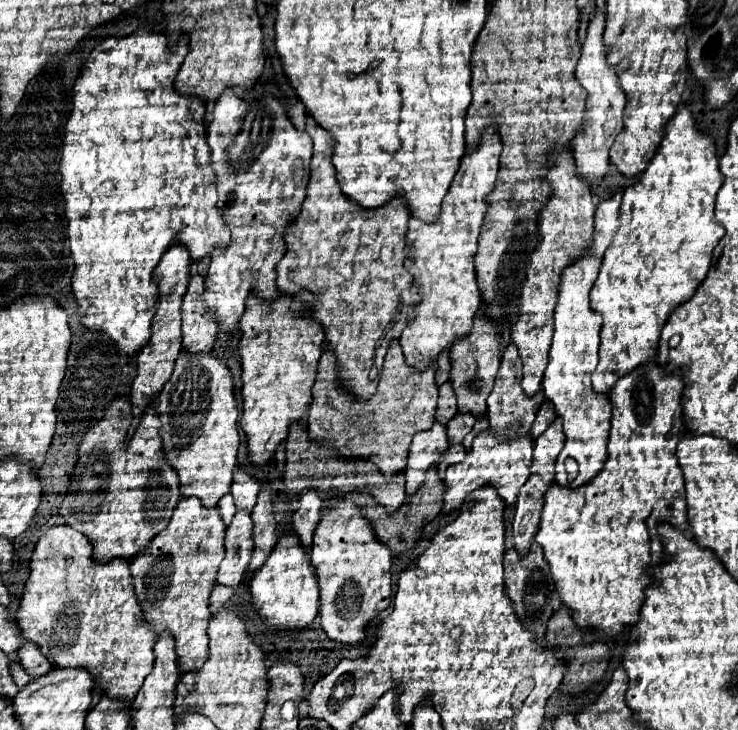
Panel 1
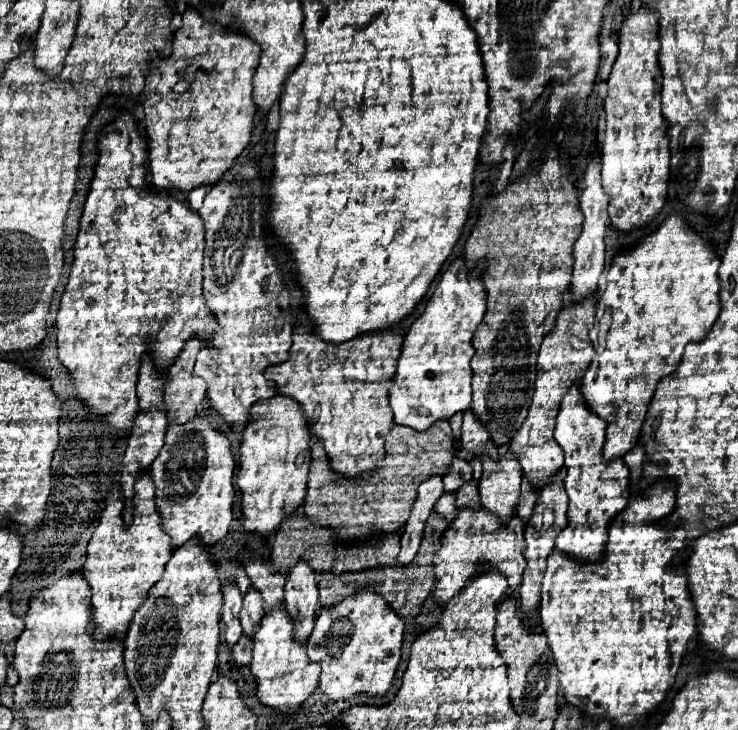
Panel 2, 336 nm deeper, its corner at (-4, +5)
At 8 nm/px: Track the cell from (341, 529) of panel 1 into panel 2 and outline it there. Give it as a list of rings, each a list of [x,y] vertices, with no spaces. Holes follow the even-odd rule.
[[[357,588],[341,604],[321,608],[307,640],[307,656],[321,664],[319,686],[329,700],[347,700],[357,692],[383,696],[401,660],[403,620],[379,592]]]

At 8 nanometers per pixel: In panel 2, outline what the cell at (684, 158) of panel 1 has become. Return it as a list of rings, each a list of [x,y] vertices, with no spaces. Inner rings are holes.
[[[679,212],[667,216],[653,234],[643,236],[635,246],[613,258],[607,272],[607,288],[599,298],[599,316],[605,308],[611,308],[613,322],[607,334],[605,352],[597,352],[593,356],[581,386],[587,406],[591,406],[591,410],[607,422],[607,440],[603,446],[605,458],[623,456],[623,452],[629,452],[637,444],[655,384],[677,368],[685,344],[703,340],[703,334],[707,334],[717,320],[721,310],[719,266],[721,258],[717,256],[713,242],[691,228]]]

